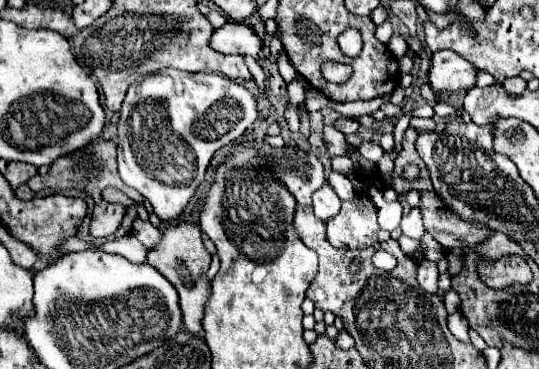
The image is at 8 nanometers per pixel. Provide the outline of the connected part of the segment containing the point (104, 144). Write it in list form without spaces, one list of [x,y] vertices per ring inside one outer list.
[[[98,139],[98,141],[90,143],[88,147],[76,151],[74,155],[56,159],[52,163],[48,175],[44,175],[44,177],[42,175],[32,177],[28,181],[28,185],[30,185],[32,191],[42,191],[42,189],[70,189],[70,187],[76,187],[78,185],[78,189],[84,189],[92,197],[102,197],[102,191],[106,187],[116,187],[122,193],[126,193],[128,197],[132,193],[132,189],[120,181],[120,175],[118,175],[118,169],[116,169],[116,145],[112,141],[102,141],[102,139]]]

